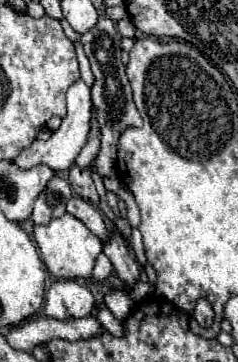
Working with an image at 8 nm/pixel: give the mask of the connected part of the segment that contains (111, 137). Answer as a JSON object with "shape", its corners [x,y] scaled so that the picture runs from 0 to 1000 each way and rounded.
{"shape":[[[429,47],[412,58],[412,69],[395,80],[378,80],[370,91],[319,91],[286,69],[277,52],[261,52],[252,64],[261,64],[277,102],[303,113],[328,113],[353,130],[353,141],[378,163],[378,180],[387,180],[387,202],[403,213],[395,240],[387,240],[387,285],[412,301],[403,323],[412,323],[420,367],[429,367],[429,406],[420,406],[420,423],[412,423],[387,467],[403,467],[429,489],[471,494],[471,489],[487,489],[487,406],[496,406],[504,367],[538,345],[563,345],[563,351],[597,345],[597,323],[555,279],[555,246],[546,246],[546,229],[521,202],[521,174],[504,169],[504,141],[513,141],[504,135],[504,91],[487,86],[487,69],[454,47]]]}

